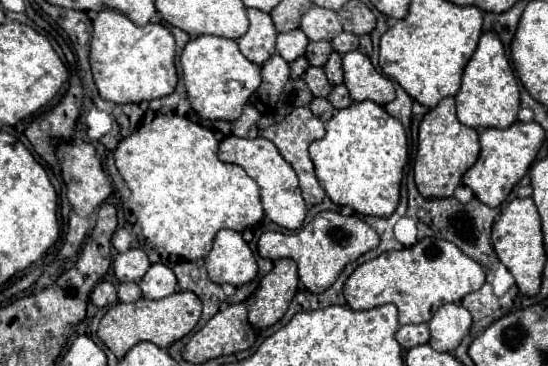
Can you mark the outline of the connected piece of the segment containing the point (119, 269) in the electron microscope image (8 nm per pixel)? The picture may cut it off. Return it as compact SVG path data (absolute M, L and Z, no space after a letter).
M130 249L114 259L114 273L118 281L140 281L148 267L150 261L142 249Z

